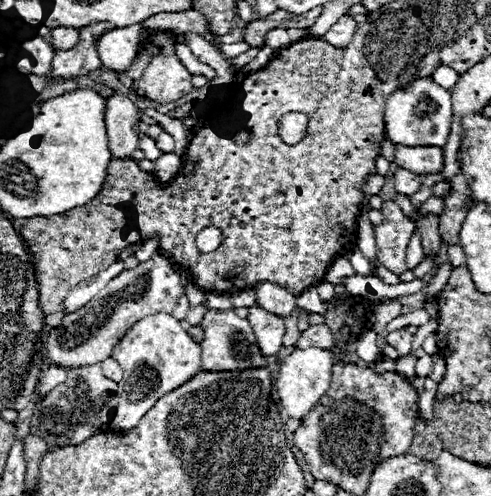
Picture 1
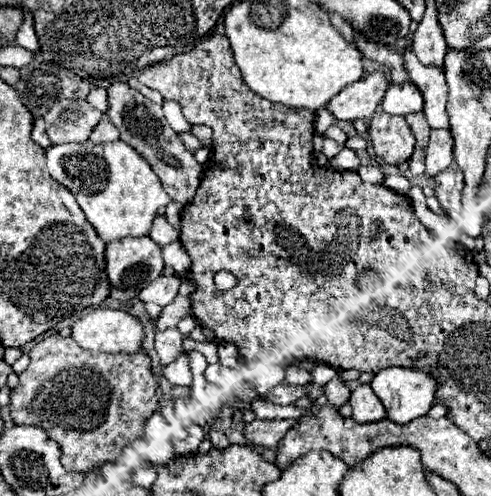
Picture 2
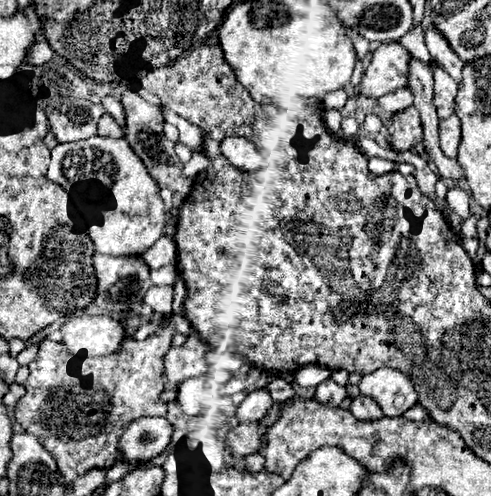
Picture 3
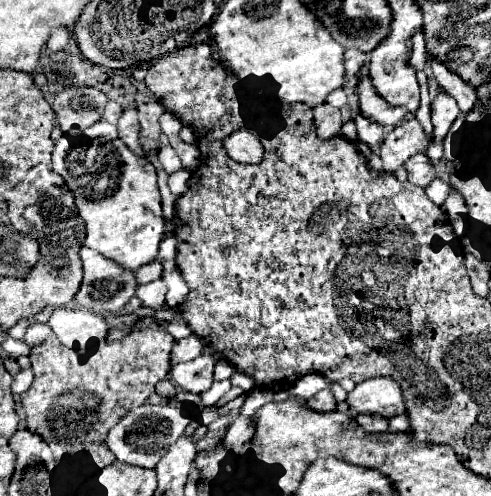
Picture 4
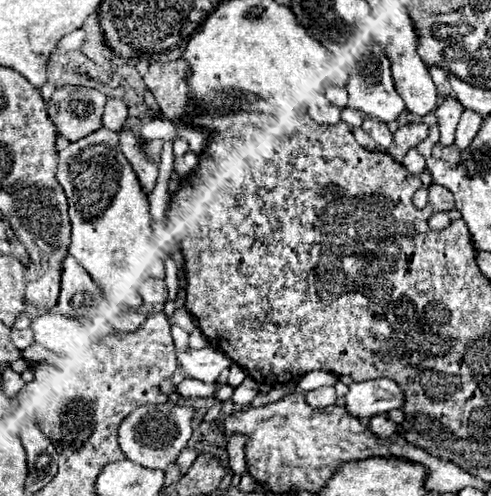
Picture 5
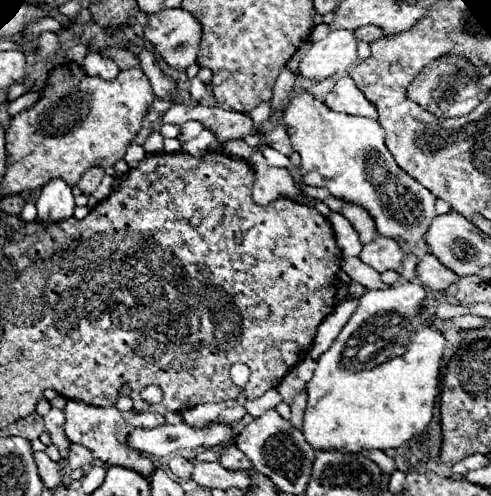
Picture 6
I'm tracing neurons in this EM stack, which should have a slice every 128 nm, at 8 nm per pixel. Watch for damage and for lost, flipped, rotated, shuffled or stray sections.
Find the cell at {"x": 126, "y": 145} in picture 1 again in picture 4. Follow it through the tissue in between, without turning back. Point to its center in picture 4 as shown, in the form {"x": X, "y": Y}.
{"x": 396, "y": 81}

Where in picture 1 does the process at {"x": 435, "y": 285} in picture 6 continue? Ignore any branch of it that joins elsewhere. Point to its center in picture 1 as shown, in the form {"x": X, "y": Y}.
{"x": 111, "y": 369}

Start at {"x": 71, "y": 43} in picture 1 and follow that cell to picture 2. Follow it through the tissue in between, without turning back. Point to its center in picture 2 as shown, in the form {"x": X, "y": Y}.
{"x": 429, "y": 46}

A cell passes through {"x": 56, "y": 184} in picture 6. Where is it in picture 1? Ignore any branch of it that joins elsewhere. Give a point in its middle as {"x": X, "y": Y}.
{"x": 420, "y": 113}

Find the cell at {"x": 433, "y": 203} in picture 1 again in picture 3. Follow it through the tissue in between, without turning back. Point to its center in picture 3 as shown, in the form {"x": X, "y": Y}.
{"x": 257, "y": 405}

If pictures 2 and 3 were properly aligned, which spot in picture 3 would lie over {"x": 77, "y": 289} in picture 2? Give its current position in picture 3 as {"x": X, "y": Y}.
{"x": 81, "y": 292}

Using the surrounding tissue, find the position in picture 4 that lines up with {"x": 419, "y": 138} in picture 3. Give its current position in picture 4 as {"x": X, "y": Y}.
{"x": 418, "y": 145}

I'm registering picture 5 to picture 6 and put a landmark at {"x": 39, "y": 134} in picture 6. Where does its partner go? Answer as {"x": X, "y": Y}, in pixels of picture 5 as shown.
{"x": 322, "y": 467}

